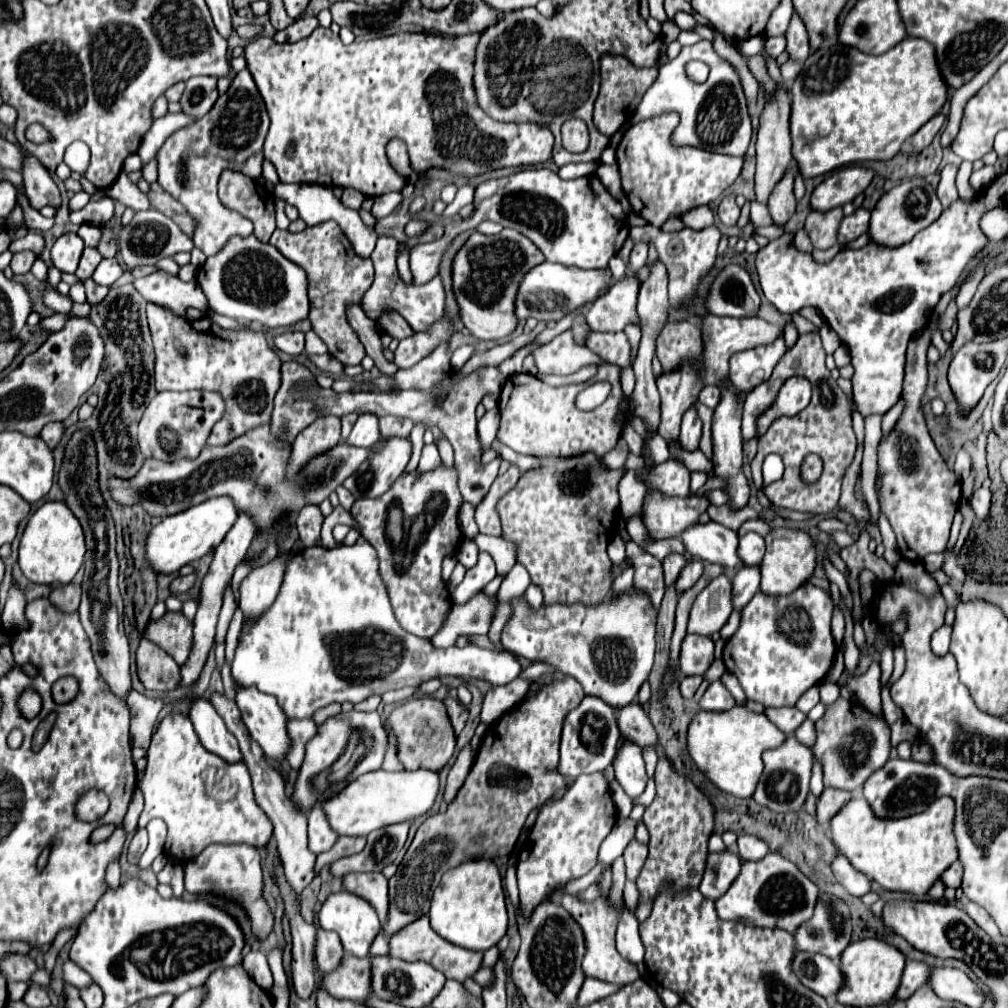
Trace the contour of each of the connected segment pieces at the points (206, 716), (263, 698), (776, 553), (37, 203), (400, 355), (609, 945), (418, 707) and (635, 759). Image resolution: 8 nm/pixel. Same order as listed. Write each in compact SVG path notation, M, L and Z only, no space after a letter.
M195 697L189 705L189 719L195 727L195 733L199 735L201 745L225 759L227 763L241 761L241 753L237 747L237 739L227 731L223 719L217 715L215 707L203 699Z
M237 687L235 703L251 737L261 745L269 761L281 763L289 749L287 717L277 699L257 691L255 687Z
M779 527L773 529L767 537L767 553L761 561L761 591L765 595L789 595L793 593L799 585L805 583L805 579L809 579L813 575L815 569L815 547L813 541L807 533L797 531L797 529L787 529L787 527Z
M23 153L23 179L25 179L25 189L27 197L33 209L41 209L45 205L51 205L55 209L61 207L61 193L51 179L49 171L29 153Z
M443 317L443 321L435 323L429 331L399 341L399 347L393 353L393 363L399 369L409 369L417 365L421 359L425 359L443 339L449 339L451 335L453 335L453 325L447 317Z
M607 867L597 885L601 887L601 895L593 901L593 903L581 903L577 899L577 895L563 895L561 899L561 905L573 915L573 919L583 927L583 933L585 933L585 939L587 939L587 953L585 953L585 959L583 959L583 971L587 977L597 977L601 981L611 981L611 983L633 983L635 979L639 979L639 971L637 971L637 965L629 963L627 959L621 959L617 947L615 947L615 931L617 931L617 907L613 907L607 899L609 891L611 891L611 885L613 885L613 877L611 877L611 867Z
M421 697L421 699L409 699L407 703L395 707L391 715L383 723L387 735L393 733L397 737L397 755L399 761L405 765L405 769L429 769L429 771L441 771L443 765L451 759L455 751L455 733L451 727L451 721L447 717L443 701Z
M623 739L617 757L613 761L615 777L619 785L625 789L625 793L635 799L645 791L645 785L649 781L645 773L645 761L641 755L641 747L637 747L631 739Z

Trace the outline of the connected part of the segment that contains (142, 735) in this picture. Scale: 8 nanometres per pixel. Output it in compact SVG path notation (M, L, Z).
M129 691L129 707L133 711L131 715L131 745L133 748L148 748L151 741L153 727L157 723L159 711L165 707L165 701L149 699L137 691Z

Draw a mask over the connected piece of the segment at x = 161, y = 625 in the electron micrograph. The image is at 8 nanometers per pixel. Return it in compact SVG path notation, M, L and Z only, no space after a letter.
M165 613L165 617L151 621L145 629L145 637L165 649L177 665L183 665L193 645L193 623L183 613Z

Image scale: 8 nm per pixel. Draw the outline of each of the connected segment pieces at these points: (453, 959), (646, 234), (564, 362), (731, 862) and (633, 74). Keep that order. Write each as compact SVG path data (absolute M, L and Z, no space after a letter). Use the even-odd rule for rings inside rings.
M423 915L421 919L405 925L401 931L393 933L389 939L389 955L403 959L403 961L427 961L439 971L445 973L447 979L465 981L469 975L477 973L481 967L481 951L467 951L463 947L457 947L445 939L441 939L431 927L429 927L429 915Z
M649 225L649 227L631 227L631 239L635 243L637 241L645 241L645 243L653 241L655 243L659 259L667 265L667 271L669 271L669 303L675 307L675 305L687 301L689 297L693 297L695 287L699 285L699 281L713 267L715 257L717 257L717 245L719 245L721 233L715 225L705 227L701 231L683 227L681 231L675 231L675 233L665 233L657 227Z
M561 333L551 343L535 351L539 373L543 375L571 375L583 365L599 365L603 359L595 357L593 351L573 341L571 333Z
M731 851L725 853L709 853L707 857L707 869L703 875L703 881L699 885L699 891L703 891L709 899L719 899L725 895L725 891L731 887L733 879L737 879L741 871L739 857Z
M605 55L601 59L601 91L599 99L595 101L595 115L593 121L601 133L611 137L615 131L621 129L621 125L633 117L633 111L641 103L645 91L655 83L657 69L655 67L635 67L631 61L619 57L619 55Z

